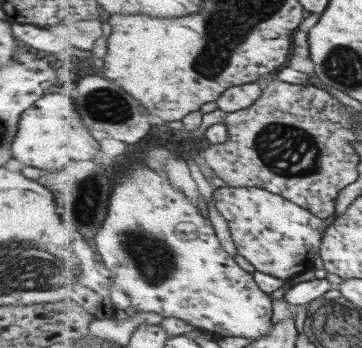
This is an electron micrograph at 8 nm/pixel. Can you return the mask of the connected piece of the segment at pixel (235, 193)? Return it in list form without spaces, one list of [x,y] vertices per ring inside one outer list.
[[[226,185],[214,190],[216,209],[230,227],[237,254],[245,256],[257,271],[289,280],[300,273],[310,272],[313,256],[320,254],[327,227],[322,217],[294,201],[257,187]]]

